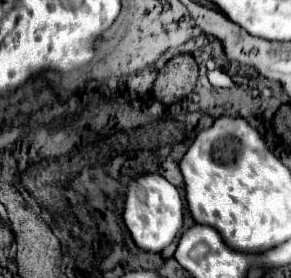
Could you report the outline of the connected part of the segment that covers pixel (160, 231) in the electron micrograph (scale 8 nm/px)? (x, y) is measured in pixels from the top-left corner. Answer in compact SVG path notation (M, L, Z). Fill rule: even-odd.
M144 175L130 183L126 203L124 203L124 223L134 239L134 243L150 253L160 253L168 247L178 231L182 229L184 203L180 191L160 175Z

